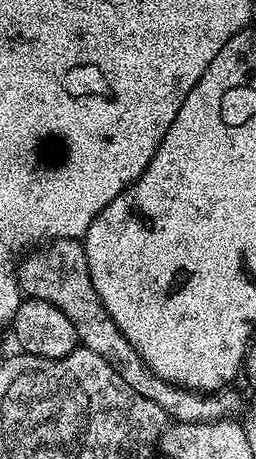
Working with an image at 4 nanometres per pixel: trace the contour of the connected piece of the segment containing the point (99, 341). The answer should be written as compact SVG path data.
M54 238L45 245L42 256L30 256L16 268L18 286L27 297L52 302L64 314L68 314L72 326L76 326L81 347L92 350L92 354L100 354L140 394L148 398L148 402L156 402L160 410L166 412L171 421L187 424L188 422L204 422L205 420L225 420L235 415L238 408L238 396L231 390L223 390L213 394L191 392L189 388L181 388L167 380L161 380L151 368L136 354L136 350L124 338L124 334L116 326L112 314L104 310L104 302L100 302L100 294L96 294L96 286L92 286L92 278L88 274L88 258L81 239L67 240Z

